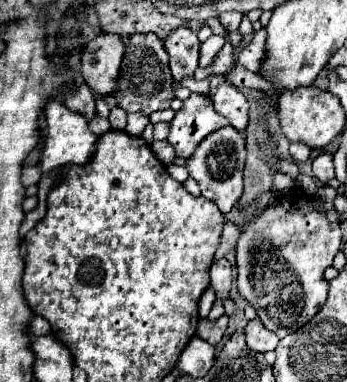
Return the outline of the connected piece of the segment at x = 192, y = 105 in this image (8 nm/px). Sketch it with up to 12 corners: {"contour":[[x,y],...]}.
{"contour":[[191,94],[171,120],[167,140],[189,158],[205,134],[227,120],[209,96]]}

